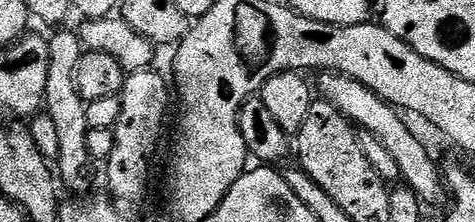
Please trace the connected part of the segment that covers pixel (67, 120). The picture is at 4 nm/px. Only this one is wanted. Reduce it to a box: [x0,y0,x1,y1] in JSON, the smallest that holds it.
[44,31,91,194]

